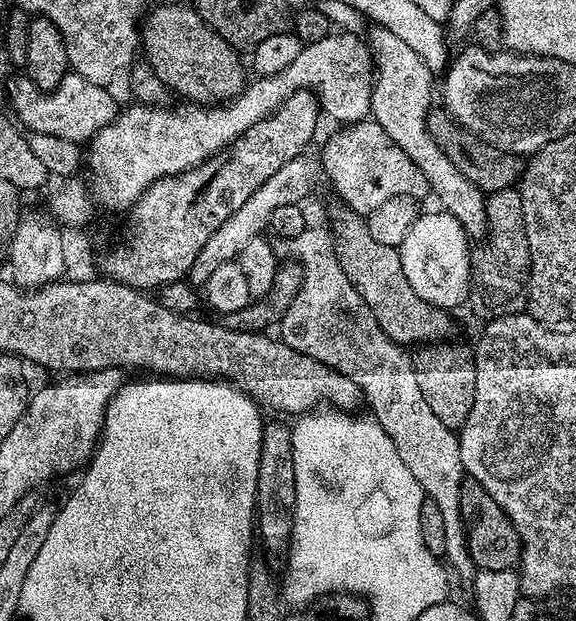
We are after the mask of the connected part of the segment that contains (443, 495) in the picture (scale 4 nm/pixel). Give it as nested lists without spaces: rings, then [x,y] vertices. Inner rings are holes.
[[[308,227],[300,231],[298,237],[285,238],[286,253],[294,261],[299,261],[306,268],[306,282],[298,289],[298,294],[294,298],[289,298],[286,312],[282,314],[280,322],[280,339],[288,347],[324,363],[329,369],[335,369],[340,375],[344,375],[358,385],[358,390],[362,393],[365,404],[370,404],[369,412],[373,420],[386,434],[388,439],[396,447],[396,455],[404,459],[404,467],[416,475],[416,483],[420,483],[423,494],[436,507],[440,507],[440,515],[444,515],[444,539],[446,540],[446,552],[444,561],[451,570],[454,569],[460,576],[466,579],[473,578],[476,570],[474,560],[466,546],[466,525],[462,522],[462,512],[460,511],[460,487],[464,480],[464,470],[460,459],[460,447],[458,446],[458,433],[453,429],[444,427],[440,419],[424,403],[424,395],[420,387],[416,384],[416,371],[411,354],[403,346],[397,345],[376,323],[376,315],[364,303],[360,291],[344,275],[344,267],[340,267],[340,259],[334,250],[334,238],[331,230],[314,229]]]

